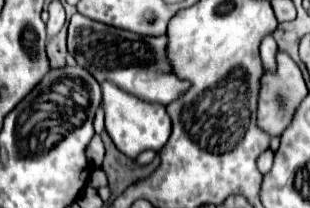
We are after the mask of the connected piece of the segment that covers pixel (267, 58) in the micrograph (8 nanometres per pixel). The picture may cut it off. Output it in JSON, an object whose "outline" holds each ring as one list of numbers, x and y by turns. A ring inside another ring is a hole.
{"outline":[[266,35,260,43,260,57,262,57,262,65,264,69,272,69,276,67,274,65,274,57,276,57,276,51,278,51,278,45,276,45,276,39,272,35]]}

